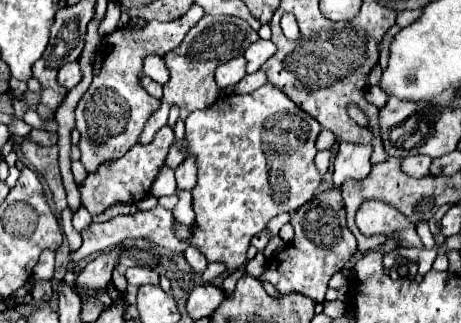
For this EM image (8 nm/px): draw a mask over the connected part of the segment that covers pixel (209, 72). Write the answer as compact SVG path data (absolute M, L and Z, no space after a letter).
M204 16L194 28L190 28L182 44L164 56L166 68L170 72L170 80L164 84L164 96L160 100L160 108L148 118L138 142L148 144L154 138L156 130L168 124L168 112L172 106L180 108L182 120L186 120L186 116L194 110L210 108L216 102L216 96L220 92L214 80L216 68L244 54L244 50L256 40L260 40L258 32L252 30L246 20L236 18L236 16Z

